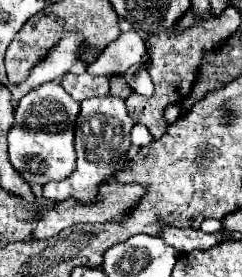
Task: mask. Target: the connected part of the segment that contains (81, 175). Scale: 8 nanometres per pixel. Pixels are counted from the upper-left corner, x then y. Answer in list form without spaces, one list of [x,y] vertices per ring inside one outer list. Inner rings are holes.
[[[89,97],[81,101],[81,111],[79,111],[79,121],[75,123],[75,173],[71,177],[65,177],[63,181],[47,181],[43,185],[41,197],[53,199],[53,201],[63,201],[67,197],[75,197],[79,203],[91,203],[95,201],[97,185],[107,179],[107,175],[113,175],[123,167],[127,149],[131,145],[129,141],[129,131],[135,125],[131,117],[125,111],[123,99],[117,97]]]

